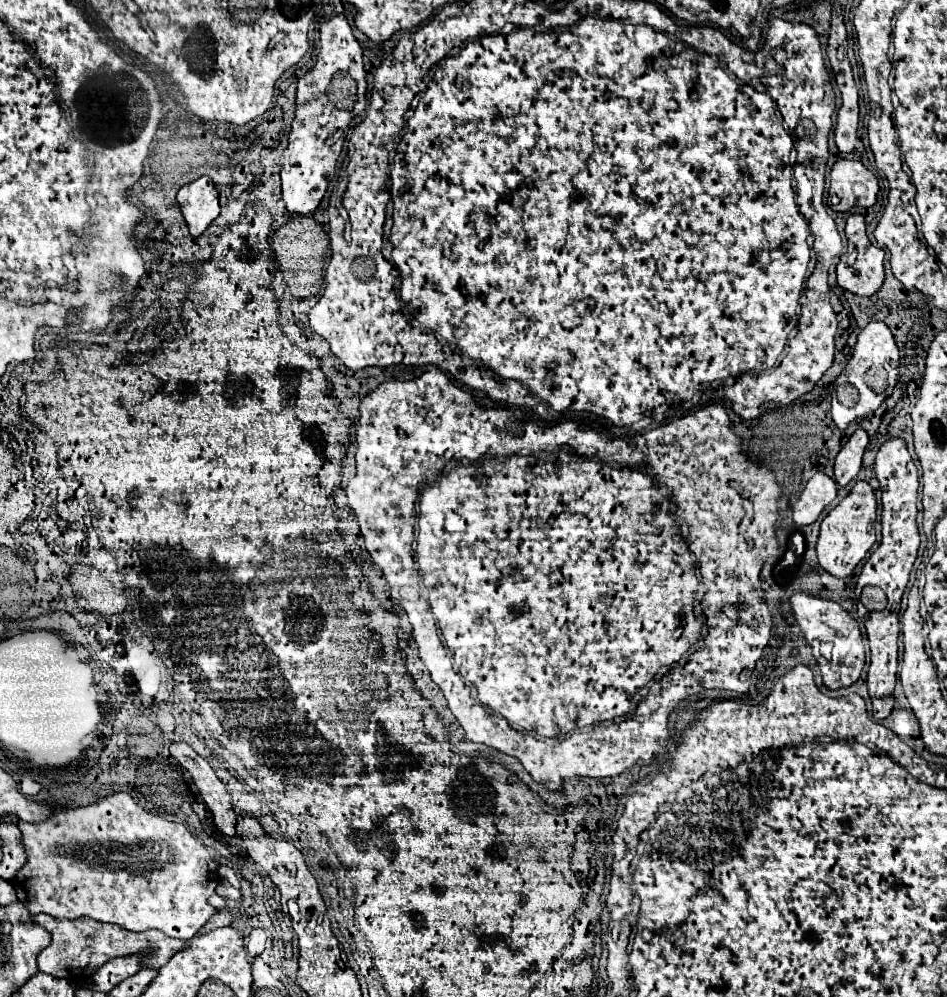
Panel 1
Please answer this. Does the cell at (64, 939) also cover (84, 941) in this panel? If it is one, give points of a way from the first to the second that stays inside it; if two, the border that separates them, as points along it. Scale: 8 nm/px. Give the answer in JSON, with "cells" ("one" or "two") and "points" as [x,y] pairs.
{"cells":"one","points":[[74,939]]}

